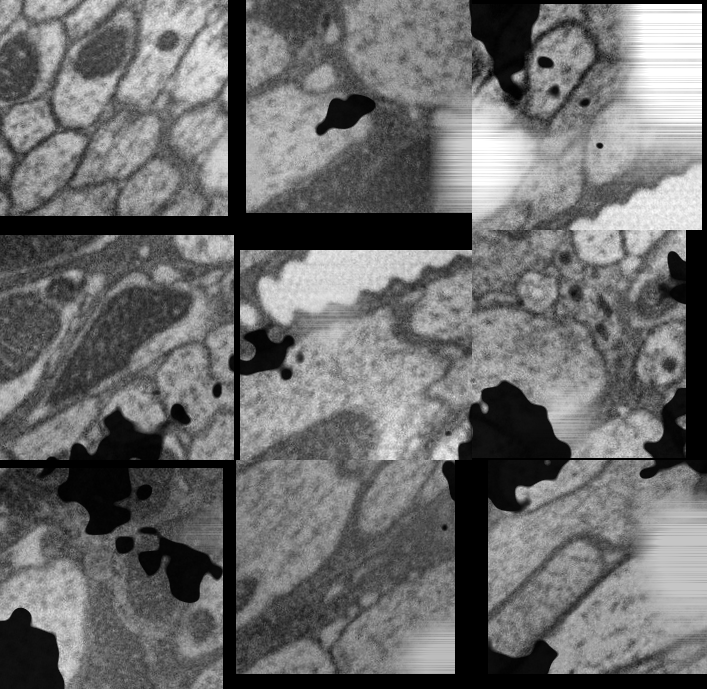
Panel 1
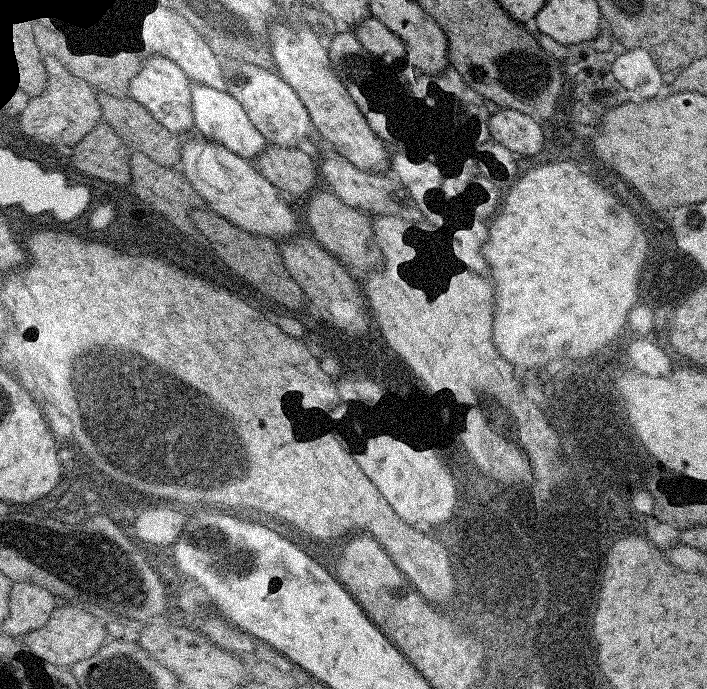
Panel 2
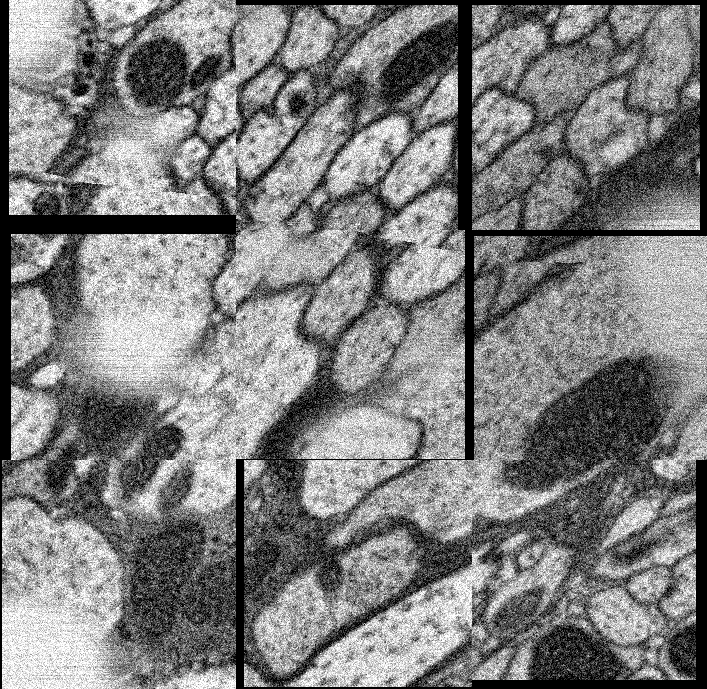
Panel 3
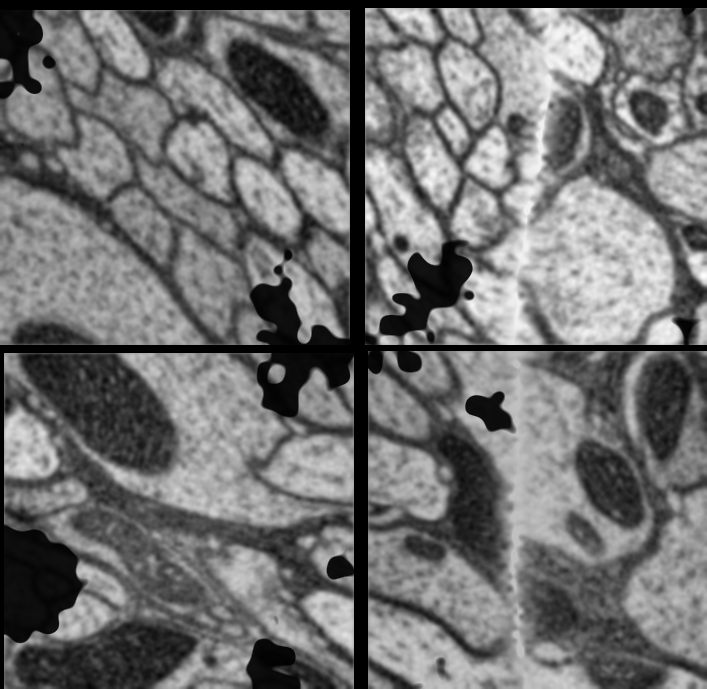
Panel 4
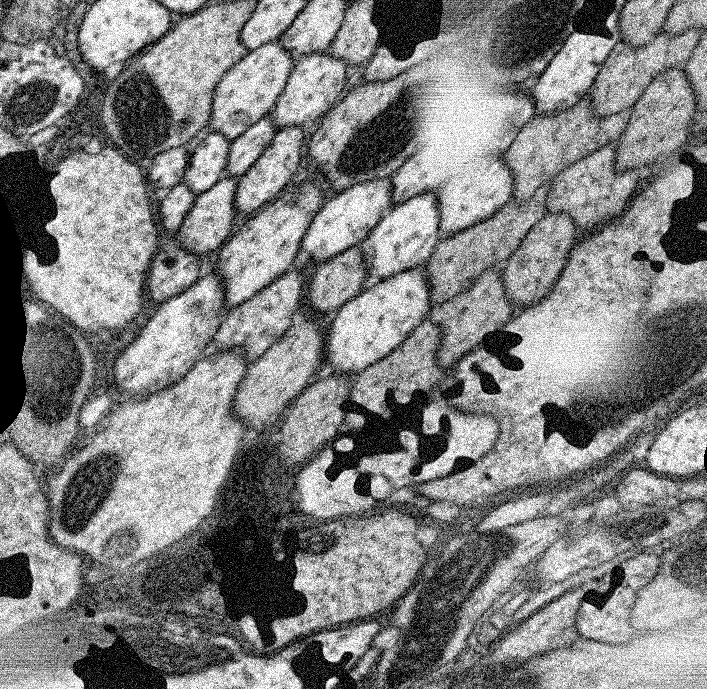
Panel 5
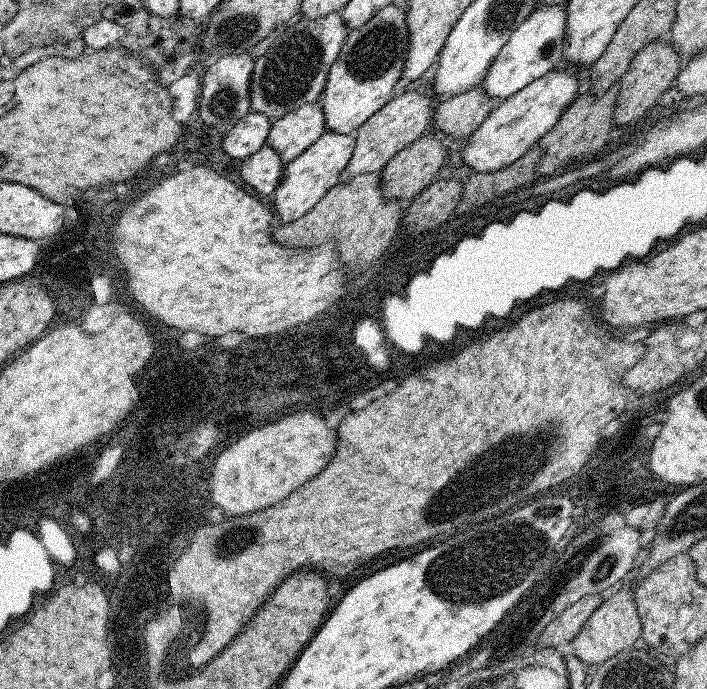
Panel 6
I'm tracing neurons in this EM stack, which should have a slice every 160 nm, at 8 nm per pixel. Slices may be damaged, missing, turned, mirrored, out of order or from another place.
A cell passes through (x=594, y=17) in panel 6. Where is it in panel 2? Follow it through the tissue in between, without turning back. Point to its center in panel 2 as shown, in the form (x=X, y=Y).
(x=159, y=85)

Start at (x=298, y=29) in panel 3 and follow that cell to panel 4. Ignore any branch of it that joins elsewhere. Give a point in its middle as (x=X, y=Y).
(x=412, y=71)

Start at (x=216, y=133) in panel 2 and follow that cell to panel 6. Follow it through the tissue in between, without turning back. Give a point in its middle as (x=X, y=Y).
(x=532, y=50)

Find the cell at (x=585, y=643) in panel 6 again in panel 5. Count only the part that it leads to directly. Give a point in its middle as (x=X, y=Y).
(x=603, y=617)

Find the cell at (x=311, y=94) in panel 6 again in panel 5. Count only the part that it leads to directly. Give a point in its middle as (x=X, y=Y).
(x=206, y=165)

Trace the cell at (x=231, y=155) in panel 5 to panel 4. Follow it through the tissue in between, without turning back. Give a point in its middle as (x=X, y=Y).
(x=455, y=131)

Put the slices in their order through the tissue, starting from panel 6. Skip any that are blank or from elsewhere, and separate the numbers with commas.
6, 1, 2, 3, 4, 5

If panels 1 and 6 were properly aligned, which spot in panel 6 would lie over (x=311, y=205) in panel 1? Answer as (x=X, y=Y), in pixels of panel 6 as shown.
(x=66, y=473)

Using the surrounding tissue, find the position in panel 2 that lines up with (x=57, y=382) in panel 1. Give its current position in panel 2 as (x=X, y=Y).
(x=167, y=606)

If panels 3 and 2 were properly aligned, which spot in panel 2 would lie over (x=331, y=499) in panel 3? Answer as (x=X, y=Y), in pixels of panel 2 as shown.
(x=404, y=503)

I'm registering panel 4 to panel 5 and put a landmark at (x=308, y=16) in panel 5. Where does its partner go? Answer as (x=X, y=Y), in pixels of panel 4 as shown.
(x=436, y=32)

